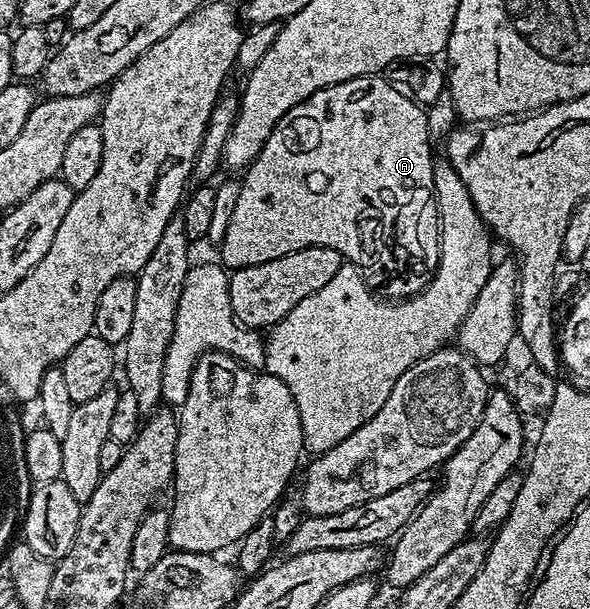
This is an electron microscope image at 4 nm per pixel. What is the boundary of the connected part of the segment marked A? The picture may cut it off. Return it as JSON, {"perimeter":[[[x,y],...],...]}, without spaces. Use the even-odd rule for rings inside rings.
{"perimeter":[[[370,75],[367,77],[352,77],[343,83],[335,83],[334,85],[323,87],[319,91],[315,91],[315,95],[311,95],[303,103],[291,107],[291,111],[287,111],[287,115],[283,115],[283,119],[279,119],[279,123],[275,123],[275,127],[271,131],[267,143],[263,143],[259,155],[244,170],[243,176],[240,178],[241,190],[239,191],[239,199],[235,202],[235,211],[231,214],[231,220],[227,223],[227,233],[223,235],[223,239],[219,243],[219,249],[221,249],[221,257],[219,256],[220,264],[224,265],[226,270],[229,271],[242,269],[243,267],[258,265],[259,263],[267,263],[271,259],[279,259],[279,255],[291,255],[291,251],[299,251],[303,247],[311,247],[314,245],[315,247],[331,247],[335,251],[339,251],[342,258],[351,265],[356,265],[358,261],[365,261],[365,271],[382,269],[385,273],[406,273],[409,277],[415,276],[416,273],[429,273],[425,275],[436,274],[438,272],[435,267],[437,249],[433,249],[433,225],[429,225],[429,217],[433,217],[433,206],[437,204],[437,201],[429,201],[429,166],[435,163],[435,156],[433,156],[433,149],[429,146],[429,141],[431,142],[431,134],[427,127],[426,110],[418,105],[405,90],[398,89],[397,86],[389,80],[388,76]]]}

